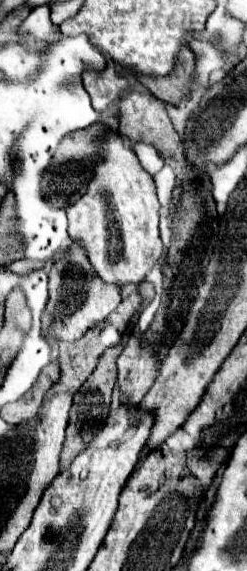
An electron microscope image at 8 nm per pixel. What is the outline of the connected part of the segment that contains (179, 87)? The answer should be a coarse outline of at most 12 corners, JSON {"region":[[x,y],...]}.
{"region":[[182,49],[168,77],[136,79],[158,99],[172,103],[184,97],[194,55]]}

